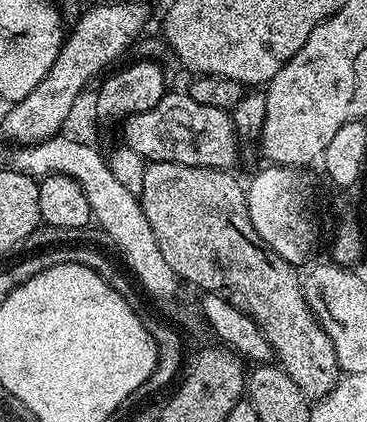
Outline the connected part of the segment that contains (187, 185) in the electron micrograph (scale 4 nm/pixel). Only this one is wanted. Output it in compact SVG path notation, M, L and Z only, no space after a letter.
M151 162L143 172L143 188L140 203L147 221L155 234L156 243L163 252L164 259L170 264L182 283L190 282L198 286L198 291L223 296L235 308L239 308L263 332L263 336L273 349L276 365L295 380L306 399L316 400L327 396L337 387L342 377L337 363L337 353L331 340L317 323L305 299L302 275L297 275L298 267L283 260L255 232L249 215L247 193L243 182L229 170L215 168L195 168L174 162Z

